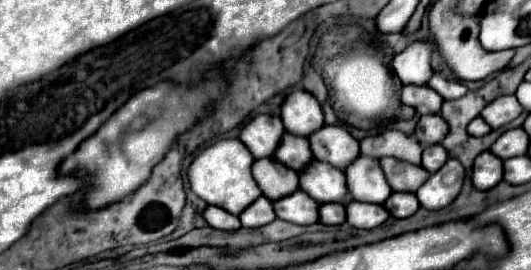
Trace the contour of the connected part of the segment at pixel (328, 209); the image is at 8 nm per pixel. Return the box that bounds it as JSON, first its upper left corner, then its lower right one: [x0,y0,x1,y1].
[319,203,345,225]

